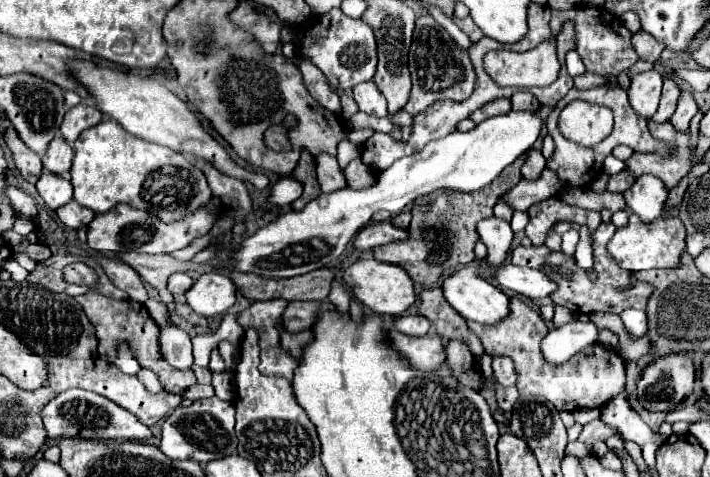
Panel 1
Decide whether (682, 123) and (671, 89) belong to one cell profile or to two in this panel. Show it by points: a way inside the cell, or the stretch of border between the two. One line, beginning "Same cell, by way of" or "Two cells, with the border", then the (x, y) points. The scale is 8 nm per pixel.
Two cells, with the border (671, 120), (672, 115), (675, 113), (677, 107), (678, 97), (682, 86)

